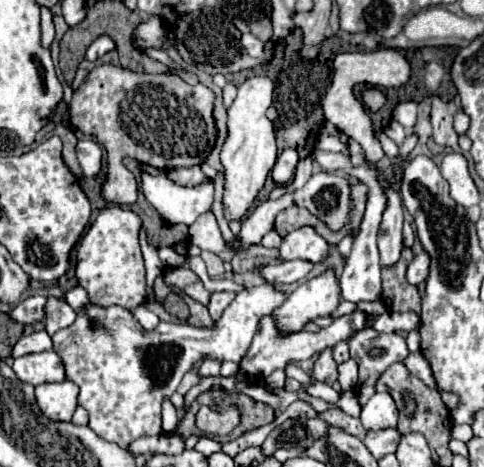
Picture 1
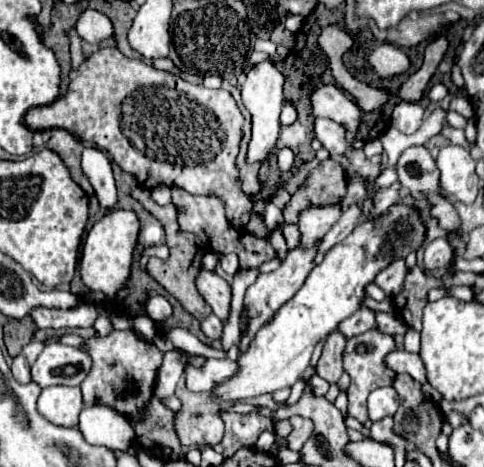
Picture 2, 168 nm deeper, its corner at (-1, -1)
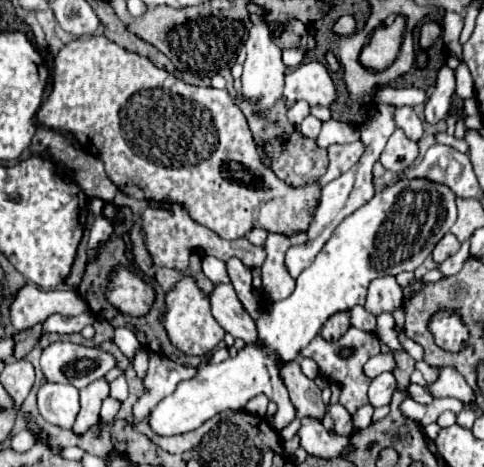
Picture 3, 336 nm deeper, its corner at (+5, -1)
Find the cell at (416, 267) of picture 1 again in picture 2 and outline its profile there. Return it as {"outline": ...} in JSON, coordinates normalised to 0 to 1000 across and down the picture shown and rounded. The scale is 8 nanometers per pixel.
{"outline":[[[899,512],[878,529],[874,563],[878,563],[878,576],[907,580],[907,576],[924,576],[936,550],[940,550],[940,537],[932,520],[924,512]]]}

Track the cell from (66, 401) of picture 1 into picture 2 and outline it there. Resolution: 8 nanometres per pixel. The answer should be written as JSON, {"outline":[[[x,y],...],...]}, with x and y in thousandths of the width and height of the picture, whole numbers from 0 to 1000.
{"outline":[[[93,829],[76,859],[81,884],[114,910],[159,914],[163,880],[171,876],[163,829]]]}

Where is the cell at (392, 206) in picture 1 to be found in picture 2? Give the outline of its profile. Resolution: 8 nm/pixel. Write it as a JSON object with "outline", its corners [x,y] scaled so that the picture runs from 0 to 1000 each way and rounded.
{"outline":[[[824,555],[816,563],[808,563],[800,576],[791,576],[779,593],[775,593],[775,610],[783,610],[800,636],[816,636],[824,632],[824,623],[833,619],[833,602],[841,589],[841,572],[837,559]]]}

